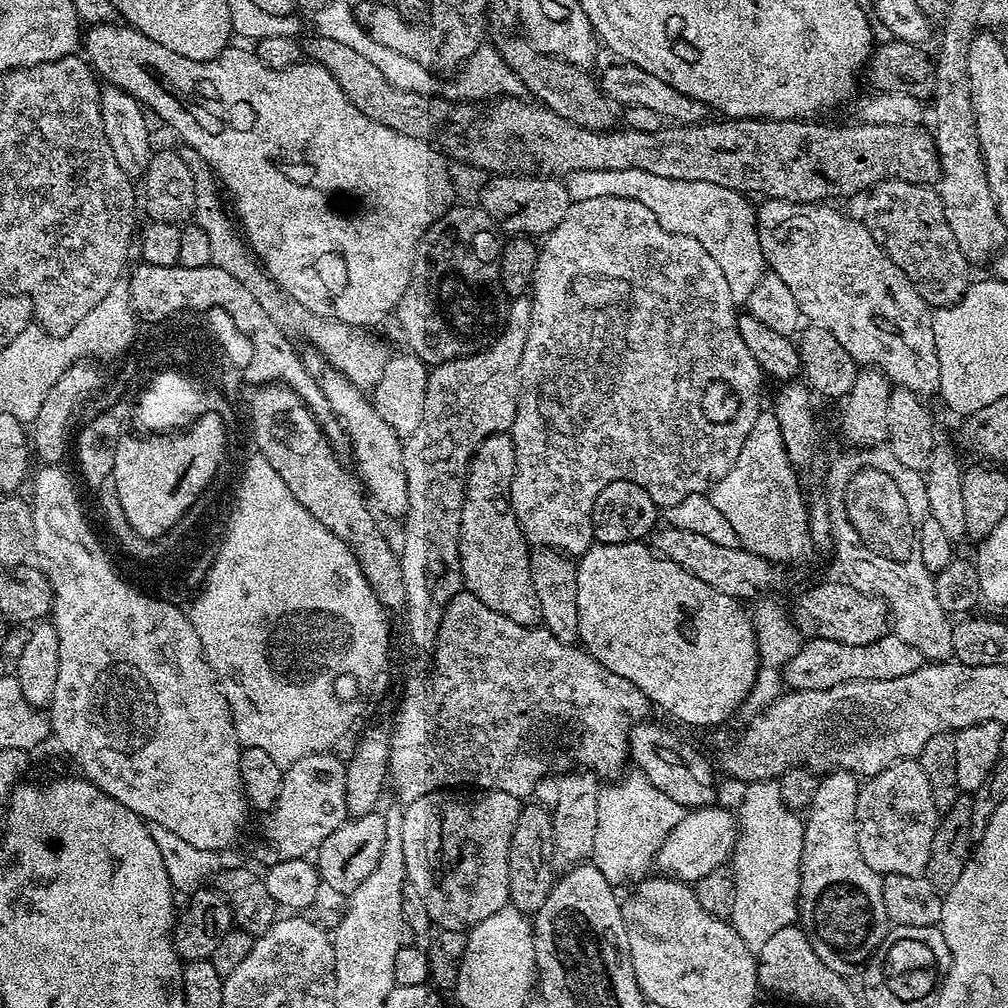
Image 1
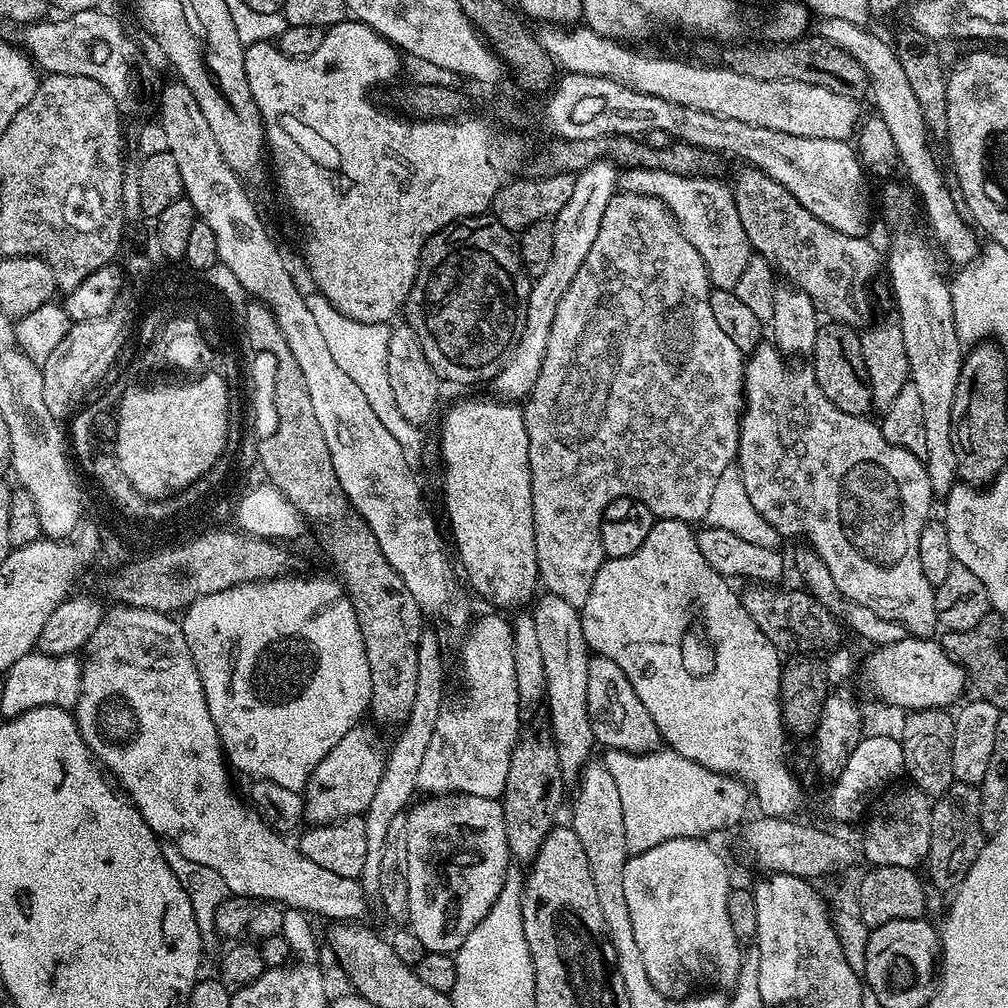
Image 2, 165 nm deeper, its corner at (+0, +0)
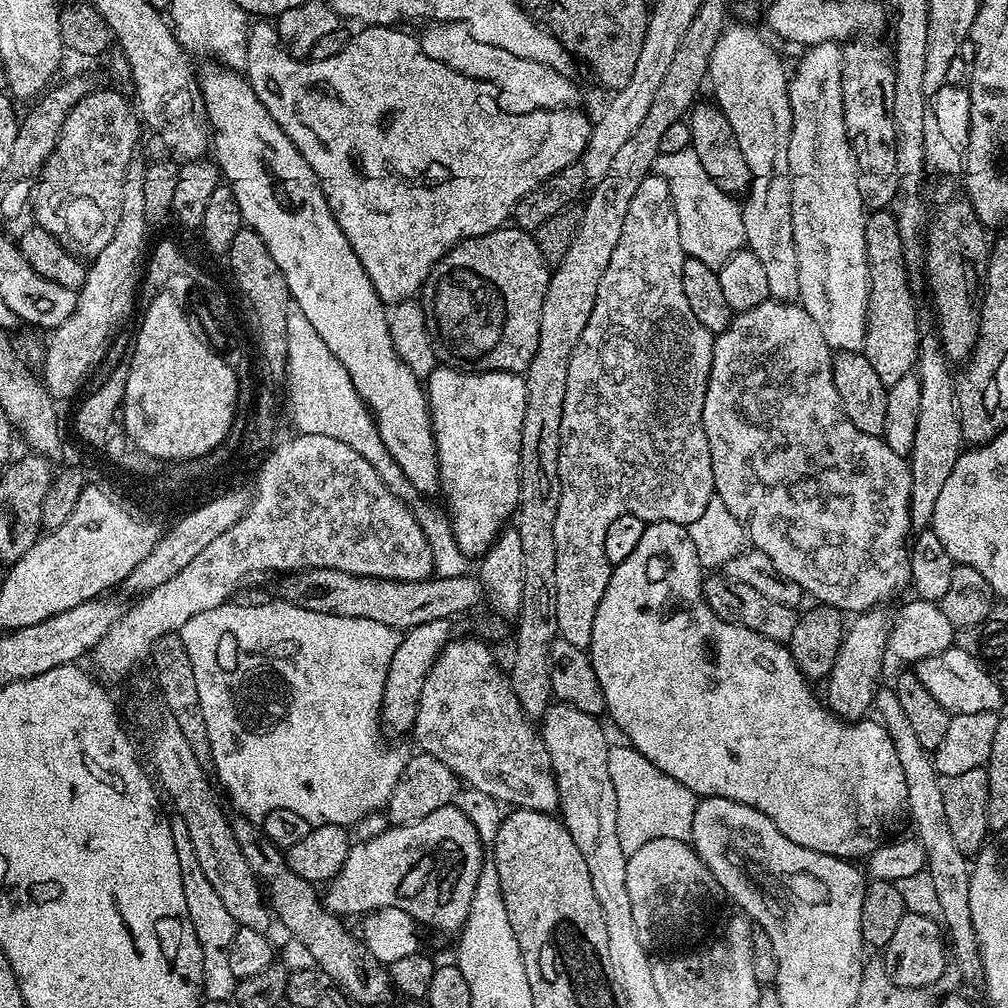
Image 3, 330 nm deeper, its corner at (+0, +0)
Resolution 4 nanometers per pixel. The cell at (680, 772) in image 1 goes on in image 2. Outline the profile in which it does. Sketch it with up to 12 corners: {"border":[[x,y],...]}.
{"border":[[588,657],[586,710],[605,749],[655,752],[660,731],[610,658]]}

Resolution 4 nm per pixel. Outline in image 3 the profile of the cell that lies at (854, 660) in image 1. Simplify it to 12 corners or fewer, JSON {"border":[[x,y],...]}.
{"border":[[959,646],[915,661],[922,686],[952,716],[999,713],[1006,697]]}

